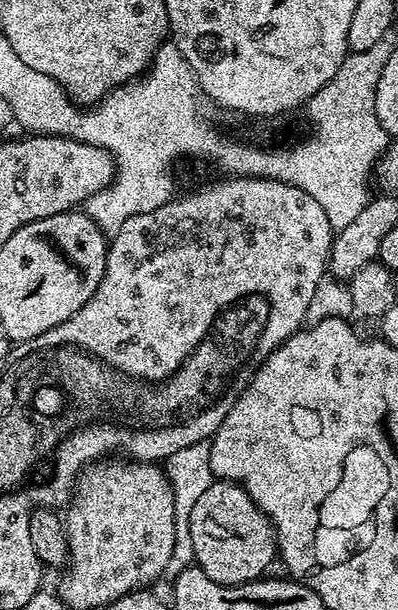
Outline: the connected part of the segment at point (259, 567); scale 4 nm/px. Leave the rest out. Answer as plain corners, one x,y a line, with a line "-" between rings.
214,480
199,496
189,517
191,548
196,566
211,580
224,586
241,586
245,582
258,581
278,557
277,540
273,525
265,513
247,496
236,482

